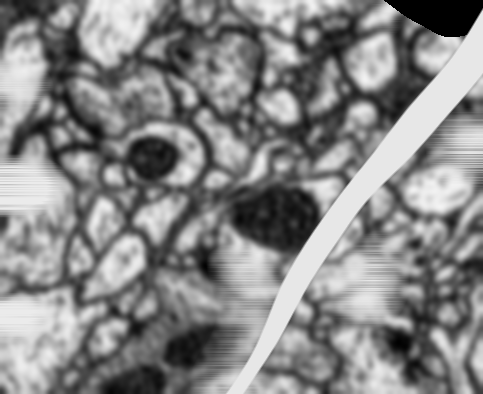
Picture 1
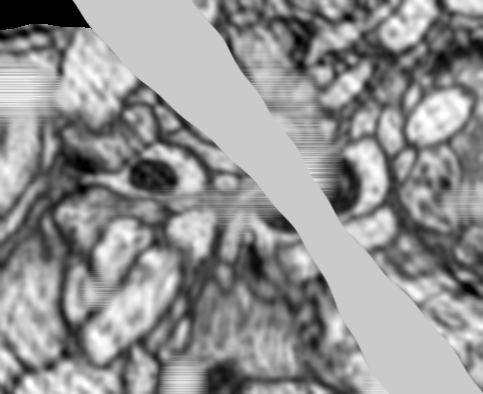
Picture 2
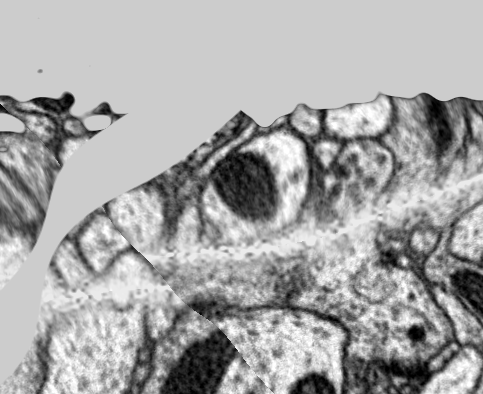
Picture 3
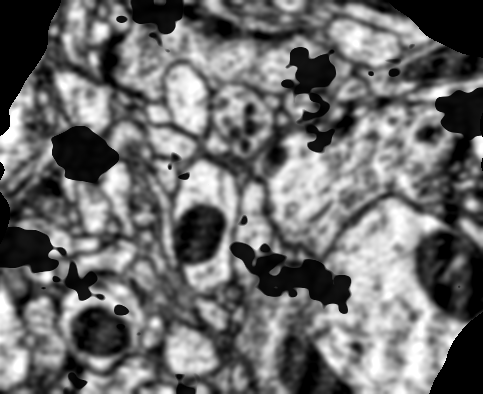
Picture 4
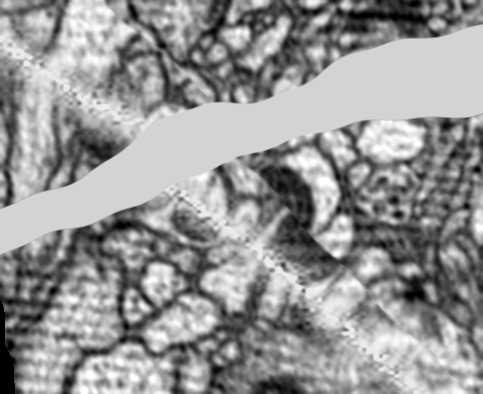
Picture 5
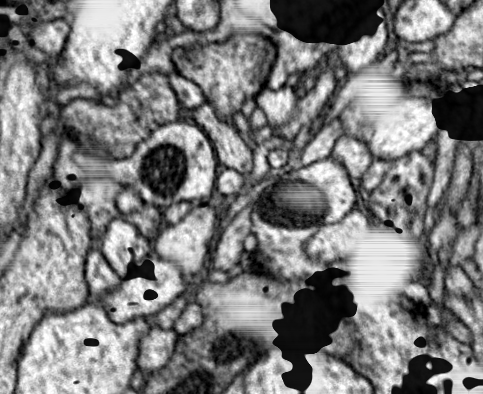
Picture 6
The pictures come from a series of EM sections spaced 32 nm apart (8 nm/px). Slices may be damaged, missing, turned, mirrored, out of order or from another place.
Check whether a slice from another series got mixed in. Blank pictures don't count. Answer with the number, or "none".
none

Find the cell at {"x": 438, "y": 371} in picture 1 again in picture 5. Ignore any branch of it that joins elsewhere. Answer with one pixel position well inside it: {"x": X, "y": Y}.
{"x": 459, "y": 311}

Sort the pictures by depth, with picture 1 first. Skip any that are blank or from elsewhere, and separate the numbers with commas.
1, 6, 5, 2, 3, 4

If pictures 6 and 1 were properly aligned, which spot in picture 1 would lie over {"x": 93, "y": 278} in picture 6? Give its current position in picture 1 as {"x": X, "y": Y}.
{"x": 72, "y": 261}

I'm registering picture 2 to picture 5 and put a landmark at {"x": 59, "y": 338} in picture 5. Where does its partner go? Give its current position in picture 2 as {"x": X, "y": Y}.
{"x": 0, "y": 347}

